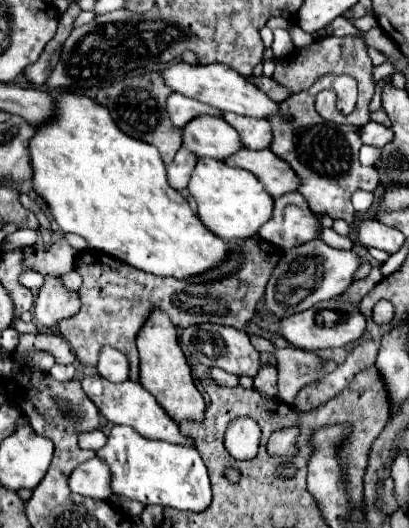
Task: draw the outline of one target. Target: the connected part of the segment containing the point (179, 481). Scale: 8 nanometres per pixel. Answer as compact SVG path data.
M113 426L107 436L107 444L97 450L97 456L109 466L111 492L117 496L137 500L145 506L157 504L189 512L205 510L211 504L209 474L195 448L163 440L147 440L133 428Z

